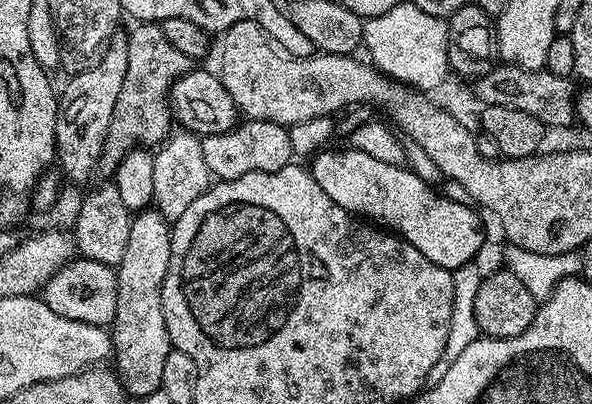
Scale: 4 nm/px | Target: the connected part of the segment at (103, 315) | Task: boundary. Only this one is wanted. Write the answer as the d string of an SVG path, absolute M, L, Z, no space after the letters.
M77 256L62 268L58 268L54 276L50 276L50 280L44 285L42 297L50 312L58 312L58 316L66 316L66 320L111 327L118 308L116 270L106 264L98 264L98 260Z

